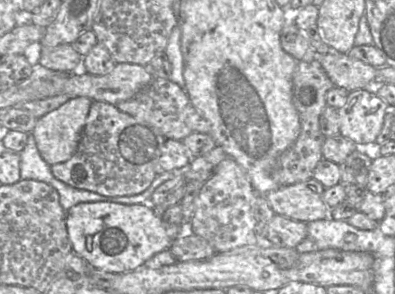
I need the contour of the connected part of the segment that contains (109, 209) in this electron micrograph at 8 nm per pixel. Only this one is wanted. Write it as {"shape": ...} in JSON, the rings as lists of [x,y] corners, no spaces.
{"shape":[[[85,202],[66,212],[66,227],[73,252],[96,269],[121,274],[141,267],[155,254],[169,250],[180,225],[168,224],[147,204]]]}

